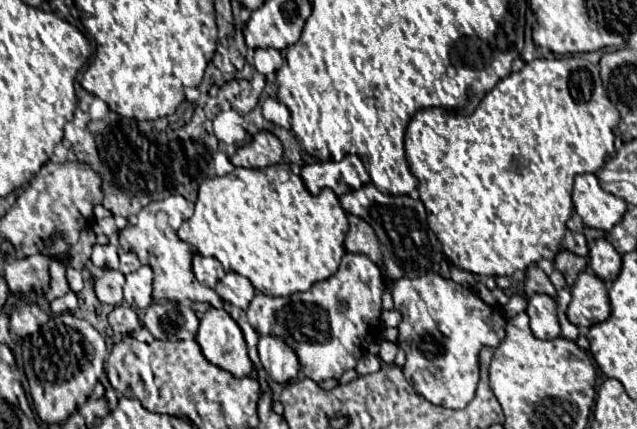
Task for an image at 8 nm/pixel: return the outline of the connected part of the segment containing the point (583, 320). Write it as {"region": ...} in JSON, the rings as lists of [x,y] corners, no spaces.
{"region":[[[583,271],[573,289],[571,303],[567,307],[567,319],[577,325],[589,329],[593,323],[601,323],[609,317],[609,297],[605,283],[591,271]]]}

